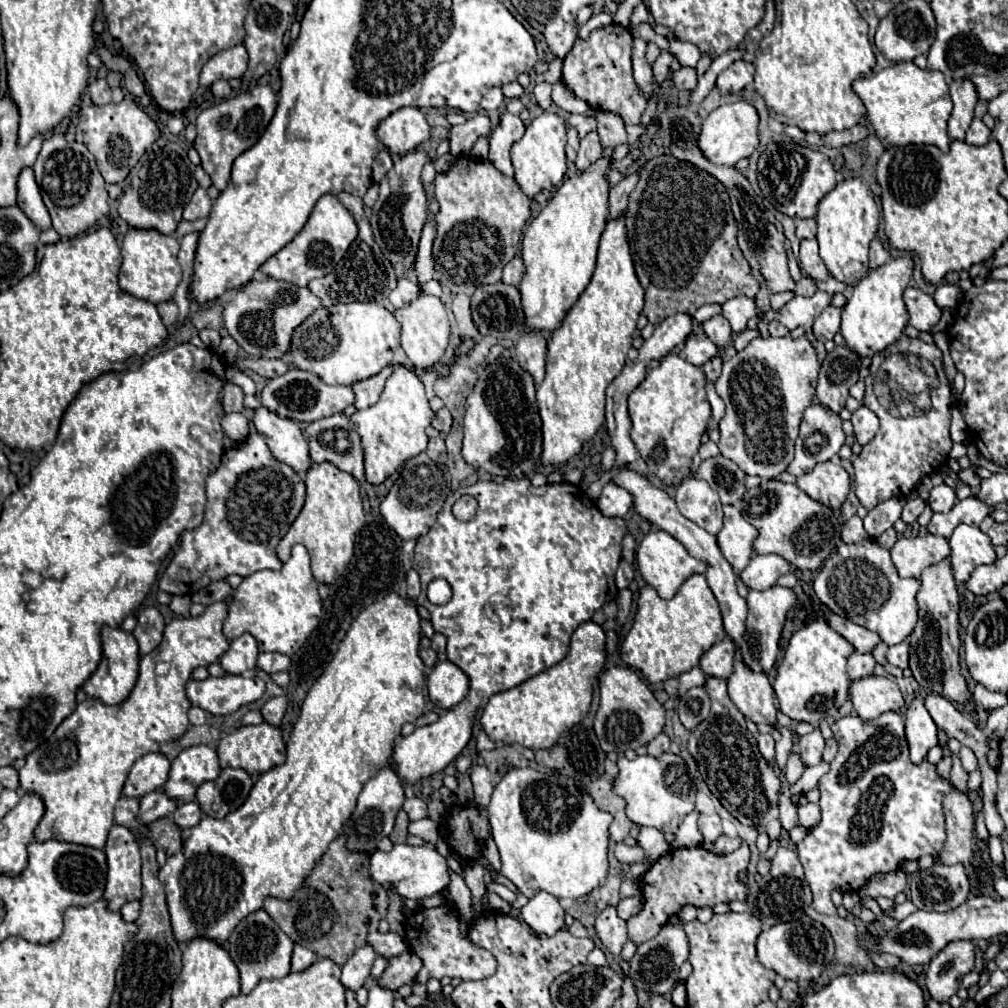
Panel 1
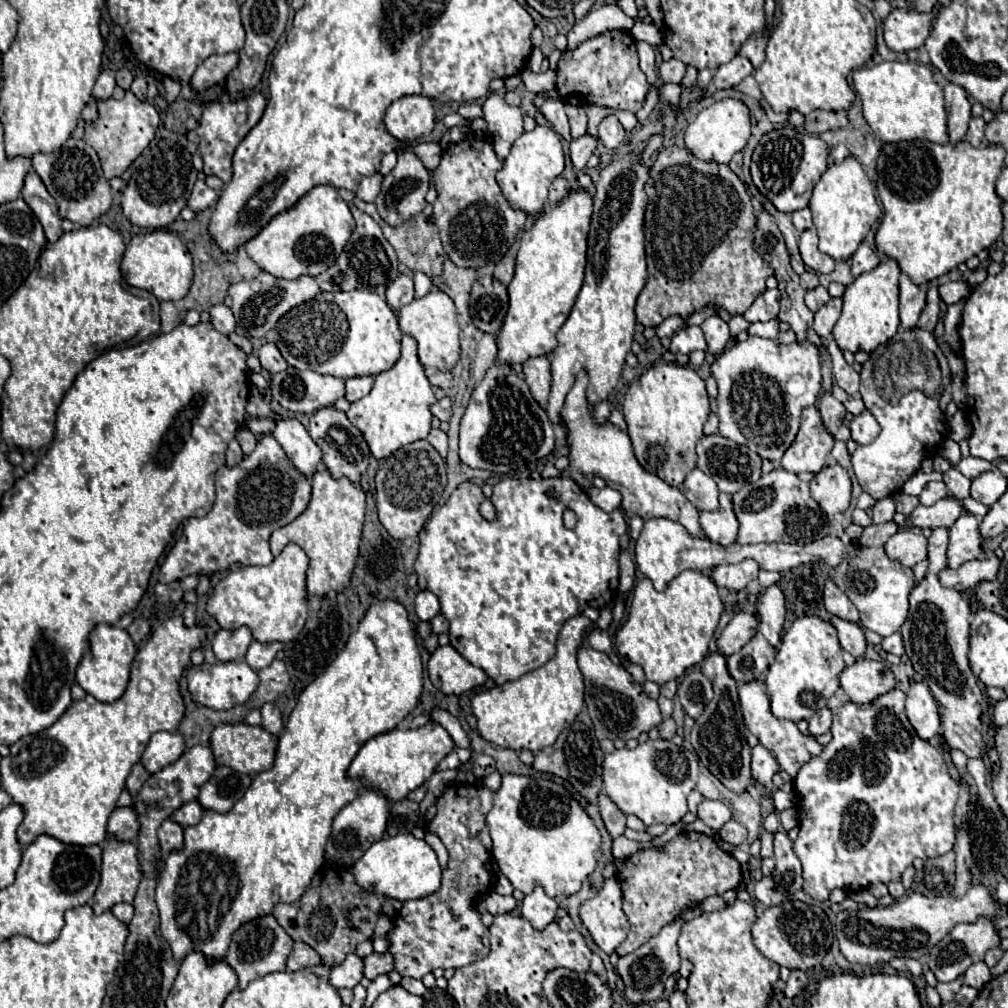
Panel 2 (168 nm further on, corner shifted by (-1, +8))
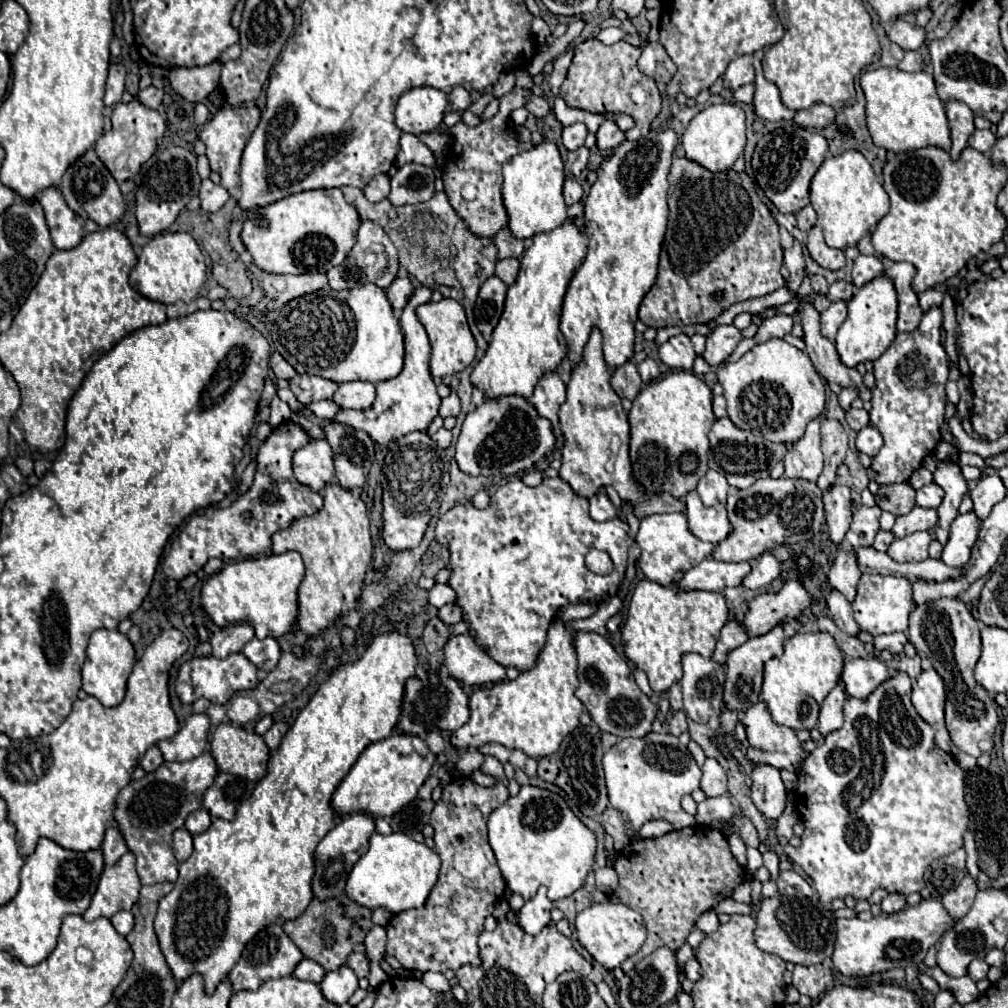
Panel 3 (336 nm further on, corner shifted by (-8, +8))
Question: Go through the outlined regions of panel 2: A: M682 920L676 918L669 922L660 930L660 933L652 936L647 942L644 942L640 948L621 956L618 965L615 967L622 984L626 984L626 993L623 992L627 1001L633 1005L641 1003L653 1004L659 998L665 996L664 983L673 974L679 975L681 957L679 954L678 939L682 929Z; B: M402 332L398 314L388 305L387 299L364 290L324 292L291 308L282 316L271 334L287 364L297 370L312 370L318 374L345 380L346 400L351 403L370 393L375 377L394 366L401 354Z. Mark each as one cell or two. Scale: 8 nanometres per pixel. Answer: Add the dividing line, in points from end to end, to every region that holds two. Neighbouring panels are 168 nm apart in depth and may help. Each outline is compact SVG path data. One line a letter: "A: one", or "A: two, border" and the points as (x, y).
A: one
B: two, border (375, 376), (371, 374), (354, 375), (344, 379)

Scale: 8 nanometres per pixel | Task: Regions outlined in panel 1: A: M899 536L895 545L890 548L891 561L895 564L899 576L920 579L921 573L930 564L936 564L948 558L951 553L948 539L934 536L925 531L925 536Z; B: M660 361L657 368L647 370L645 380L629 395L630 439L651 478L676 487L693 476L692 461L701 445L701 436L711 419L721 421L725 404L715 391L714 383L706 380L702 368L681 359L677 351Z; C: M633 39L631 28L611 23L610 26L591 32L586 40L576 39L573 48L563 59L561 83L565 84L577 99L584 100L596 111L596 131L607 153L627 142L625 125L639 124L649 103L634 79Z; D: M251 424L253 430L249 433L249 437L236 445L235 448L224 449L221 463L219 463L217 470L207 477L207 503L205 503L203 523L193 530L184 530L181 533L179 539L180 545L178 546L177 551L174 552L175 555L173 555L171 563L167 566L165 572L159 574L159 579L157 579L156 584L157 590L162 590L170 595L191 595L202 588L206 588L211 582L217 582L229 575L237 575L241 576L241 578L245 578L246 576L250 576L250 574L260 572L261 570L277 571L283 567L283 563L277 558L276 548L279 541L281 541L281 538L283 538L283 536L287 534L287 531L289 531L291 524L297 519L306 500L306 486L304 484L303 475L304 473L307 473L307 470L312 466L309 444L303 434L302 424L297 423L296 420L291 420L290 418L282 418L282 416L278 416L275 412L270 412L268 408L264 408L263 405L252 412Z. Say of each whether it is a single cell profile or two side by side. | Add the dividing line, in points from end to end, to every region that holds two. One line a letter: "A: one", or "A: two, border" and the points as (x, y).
A: one
B: two, border (706, 380), (704, 382), (704, 389), (711, 408), (712, 418)
C: two, border (596, 111), (612, 111), (621, 118), (624, 125)
D: two, border (253, 430), (264, 439), (266, 446), (276, 459), (283, 461), (302, 476)

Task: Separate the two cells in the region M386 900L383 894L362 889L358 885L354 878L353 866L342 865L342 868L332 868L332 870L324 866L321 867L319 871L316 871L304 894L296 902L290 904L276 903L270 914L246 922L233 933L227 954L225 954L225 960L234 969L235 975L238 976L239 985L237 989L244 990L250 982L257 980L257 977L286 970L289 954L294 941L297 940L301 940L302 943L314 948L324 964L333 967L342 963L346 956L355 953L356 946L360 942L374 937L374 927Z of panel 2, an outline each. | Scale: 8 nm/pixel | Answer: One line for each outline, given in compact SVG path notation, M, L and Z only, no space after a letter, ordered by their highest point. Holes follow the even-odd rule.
M324 866L316 871L310 885L307 886L304 894L294 903L276 903L271 912L278 921L278 924L286 930L288 936L293 941L301 940L318 952L322 962L333 967L340 964L350 953L355 953L356 946L364 940L370 940L374 937L374 927L382 913L382 908L386 903L386 897L378 894L376 891L362 889L354 878L353 866L344 866L342 868L325 868Z
M272 913L254 918L240 926L233 933L227 954L225 954L226 963L230 964L235 975L238 976L237 989L244 990L250 982L257 980L257 977L286 970L293 944L294 941L290 939L286 930L278 924Z

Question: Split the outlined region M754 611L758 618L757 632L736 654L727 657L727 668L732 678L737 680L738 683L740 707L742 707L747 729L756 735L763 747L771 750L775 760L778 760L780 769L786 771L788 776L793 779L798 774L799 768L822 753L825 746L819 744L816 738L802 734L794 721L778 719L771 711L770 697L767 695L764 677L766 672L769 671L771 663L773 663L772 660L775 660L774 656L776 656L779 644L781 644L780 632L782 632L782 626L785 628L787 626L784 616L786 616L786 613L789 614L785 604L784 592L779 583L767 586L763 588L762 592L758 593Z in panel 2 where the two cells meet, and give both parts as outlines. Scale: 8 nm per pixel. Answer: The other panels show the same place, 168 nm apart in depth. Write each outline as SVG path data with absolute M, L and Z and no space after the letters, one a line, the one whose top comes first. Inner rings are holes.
M779 583L767 586L763 588L762 592L758 593L754 611L758 618L757 632L736 654L727 657L727 668L738 684L750 683L750 680L764 680L766 672L769 671L769 667L773 663L772 660L775 660L774 656L776 656L779 644L781 644L780 632L782 632L782 626L785 628L787 626L784 616L786 616L786 613L789 614L785 604L784 592Z
M750 680L750 683L739 683L737 685L740 707L744 723L749 732L756 735L763 747L771 750L778 760L780 769L786 771L790 778L794 778L802 765L807 764L810 759L822 753L824 745L819 744L816 738L802 734L792 720L778 719L772 714L770 697L767 695L767 686L764 680Z

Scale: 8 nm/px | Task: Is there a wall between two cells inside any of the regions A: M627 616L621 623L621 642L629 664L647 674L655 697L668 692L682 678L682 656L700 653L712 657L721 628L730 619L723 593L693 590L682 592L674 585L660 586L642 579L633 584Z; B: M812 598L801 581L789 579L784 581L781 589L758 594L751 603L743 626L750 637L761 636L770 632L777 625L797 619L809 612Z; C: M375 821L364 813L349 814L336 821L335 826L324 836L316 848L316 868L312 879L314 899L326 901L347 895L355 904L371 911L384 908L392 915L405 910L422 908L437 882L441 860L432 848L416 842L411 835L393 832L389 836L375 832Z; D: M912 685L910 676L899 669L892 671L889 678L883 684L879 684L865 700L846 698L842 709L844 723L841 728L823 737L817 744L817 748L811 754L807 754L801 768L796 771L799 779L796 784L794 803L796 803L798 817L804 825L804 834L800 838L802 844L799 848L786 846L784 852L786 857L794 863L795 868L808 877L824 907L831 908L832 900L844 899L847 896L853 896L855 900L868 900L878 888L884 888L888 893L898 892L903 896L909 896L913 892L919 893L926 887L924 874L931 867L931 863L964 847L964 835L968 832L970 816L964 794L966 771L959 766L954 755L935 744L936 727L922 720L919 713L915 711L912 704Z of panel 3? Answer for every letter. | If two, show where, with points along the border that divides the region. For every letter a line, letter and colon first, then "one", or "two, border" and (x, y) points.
A: one
B: one
C: two, border (375, 832), (368, 839), (367, 849), (350, 869), (344, 886), (344, 894)
D: one

